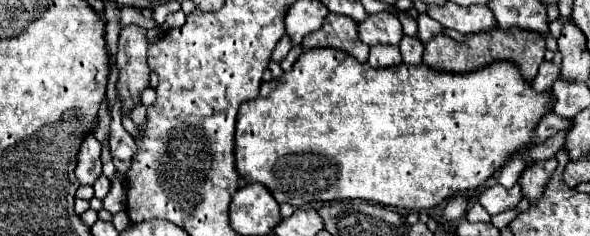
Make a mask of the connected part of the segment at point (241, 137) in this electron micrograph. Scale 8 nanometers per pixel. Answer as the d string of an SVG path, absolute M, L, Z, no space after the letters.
M317 48L303 52L297 62L293 64L291 72L285 72L281 78L261 84L261 94L253 102L245 102L241 106L237 116L237 132L235 132L235 162L237 172L241 176L247 176L249 182L259 182L269 188L269 192L275 196L279 204L287 202L295 208L301 208L311 202L331 202L331 200L369 200L383 206L397 206L407 210L423 210L439 206L445 198L451 198L459 192L473 190L477 186L483 186L497 170L503 168L503 164L509 160L509 156L517 150L527 148L535 140L535 128L541 122L541 118L551 112L555 104L555 94L551 90L537 92L533 90L531 82L525 82L519 68L511 62L493 62L493 66L483 66L471 72L441 72L433 70L425 64L409 66L399 64L391 68L371 68L369 64L361 64L355 58L349 58L343 50L333 48Z

